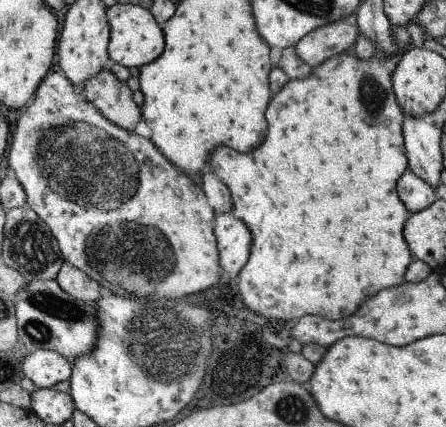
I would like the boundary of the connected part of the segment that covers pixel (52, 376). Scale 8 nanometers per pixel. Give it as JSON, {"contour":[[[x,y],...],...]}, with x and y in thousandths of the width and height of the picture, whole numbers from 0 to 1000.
{"contour":[[[123,820],[67,824],[52,845],[52,878],[85,909],[123,906],[157,888],[161,874],[164,848]]]}

